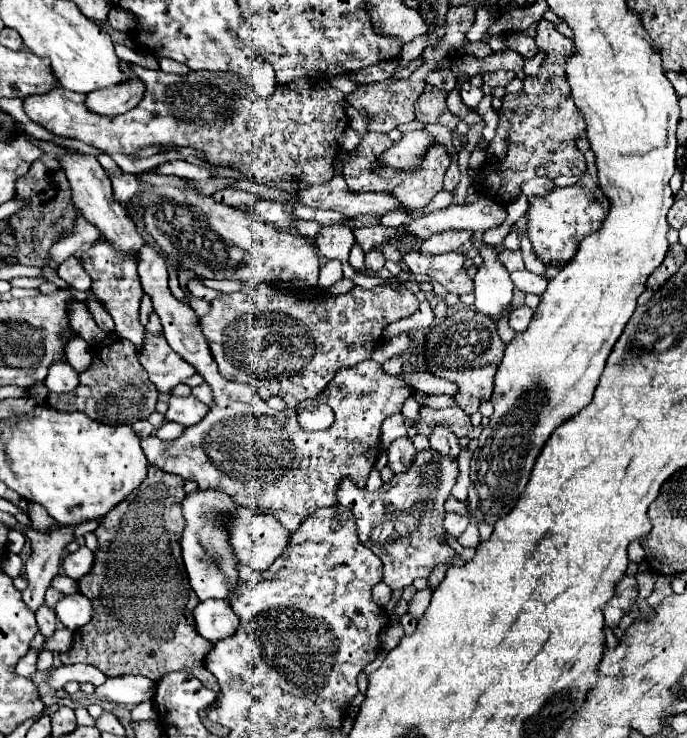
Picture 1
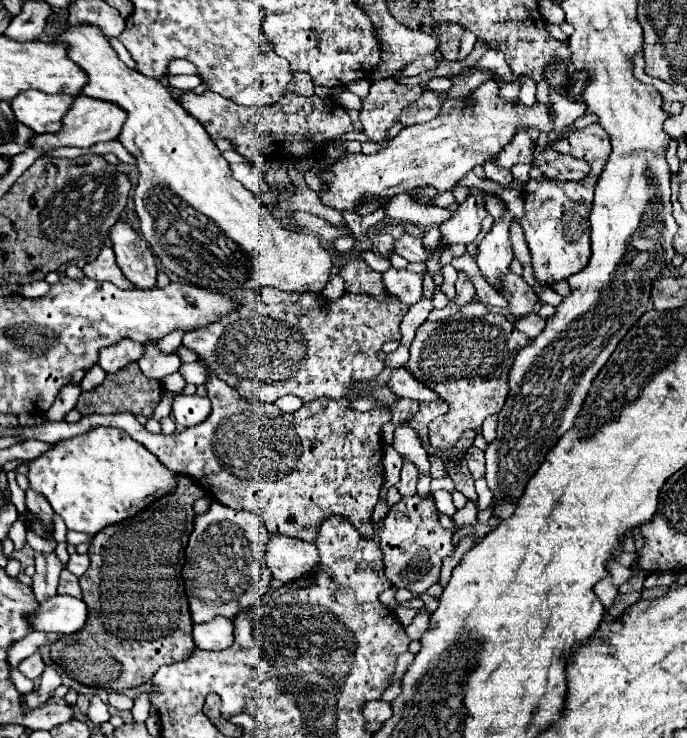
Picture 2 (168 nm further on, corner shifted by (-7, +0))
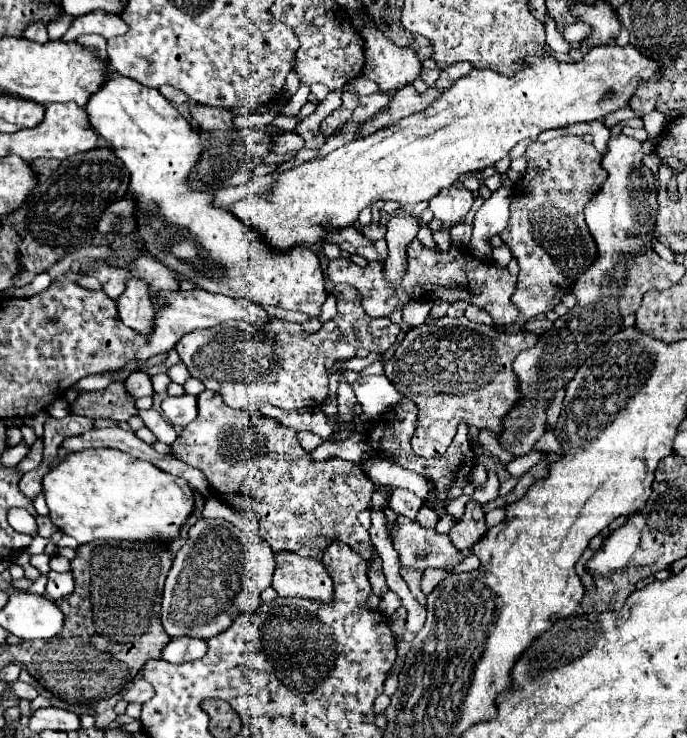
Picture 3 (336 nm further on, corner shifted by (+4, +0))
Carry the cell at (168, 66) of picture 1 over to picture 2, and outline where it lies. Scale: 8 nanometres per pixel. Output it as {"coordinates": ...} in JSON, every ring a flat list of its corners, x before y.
{"coordinates":[[170,75,168,85,174,89,180,89,180,91,192,91,194,87,200,85,200,79,194,75]]}

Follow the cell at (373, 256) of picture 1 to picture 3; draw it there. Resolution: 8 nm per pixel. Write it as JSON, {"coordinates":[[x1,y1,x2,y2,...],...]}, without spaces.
{"coordinates":[[369,223,363,227,363,235,371,241,377,241,377,239,383,239,385,237,385,227,379,225,379,223]]}

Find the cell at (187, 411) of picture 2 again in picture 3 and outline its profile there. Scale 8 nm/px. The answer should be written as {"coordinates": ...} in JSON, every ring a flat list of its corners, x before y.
{"coordinates":[[183,395,183,397,165,397,163,415,173,427,185,427,197,417,197,397]]}

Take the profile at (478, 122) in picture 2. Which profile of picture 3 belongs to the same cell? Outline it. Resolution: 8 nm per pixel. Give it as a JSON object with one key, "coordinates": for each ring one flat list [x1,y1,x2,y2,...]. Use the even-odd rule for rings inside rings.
{"coordinates":[[601,45,601,47,595,47,591,49,581,61,577,63,563,63,563,61,557,61,553,59,551,55,545,55,545,57,527,57,527,67,523,71,519,71,517,75,513,77,505,77,505,75,499,75,491,69,475,69,471,75,459,79,455,85,451,85,449,89,445,89,441,93,441,97,425,111,421,113,413,113,409,117,405,117,401,123,397,125,391,125,391,127,385,127,369,137,361,137,345,147,339,147,335,149,333,153,325,155,325,157,317,157,317,159,311,159,295,169,289,169,285,171,279,181,275,183,275,189,273,189,273,197,269,199,263,199,263,201,257,201,257,197,249,197,249,199,243,199,239,203,235,203,233,207,229,207,245,225,249,225,249,229,255,229,257,233,261,233,261,237,265,237,275,249,279,251,287,251,289,247,297,245,297,243,315,243,315,241,321,241,325,231,327,229,339,229,339,227,347,227,347,225,353,225,357,221,357,215,361,213,361,209,365,207,371,207,373,203,377,201,399,201,401,205,407,205,407,203,419,203,419,201,425,201,425,199,431,199,435,197,441,189,447,189,451,187,457,177,461,173,475,173,475,171,481,171,489,165,493,165,495,161,507,157,507,153,511,151,511,147,523,139,529,139,529,137,537,137,541,131,547,131,547,129,559,129,559,127,565,127,565,125,571,125,571,123,579,123,579,121,593,121,593,119,603,119,605,115,609,115,611,111,617,111,621,107,625,107,635,91,635,85,641,81,641,79,653,79,657,75,657,63,645,55,641,55,633,45,625,45,625,47,619,47,619,45],[607,91,613,91,613,97,605,97],[511,103,511,109,507,109,507,105]]}

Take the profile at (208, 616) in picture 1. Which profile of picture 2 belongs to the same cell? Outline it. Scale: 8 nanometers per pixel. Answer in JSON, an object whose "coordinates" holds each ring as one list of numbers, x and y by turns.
{"coordinates":[[216,617,216,621,210,621,204,625,194,625,192,639,194,639,196,649,222,651,222,649,228,649,234,641,232,629,234,629,232,621,228,621,224,617]]}

